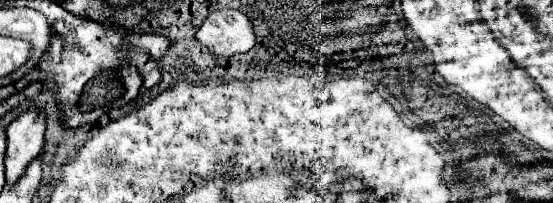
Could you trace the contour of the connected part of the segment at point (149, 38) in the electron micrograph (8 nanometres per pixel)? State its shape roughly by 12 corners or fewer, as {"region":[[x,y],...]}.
{"region":[[138,34],[136,47],[158,60],[170,40],[154,34]]}

